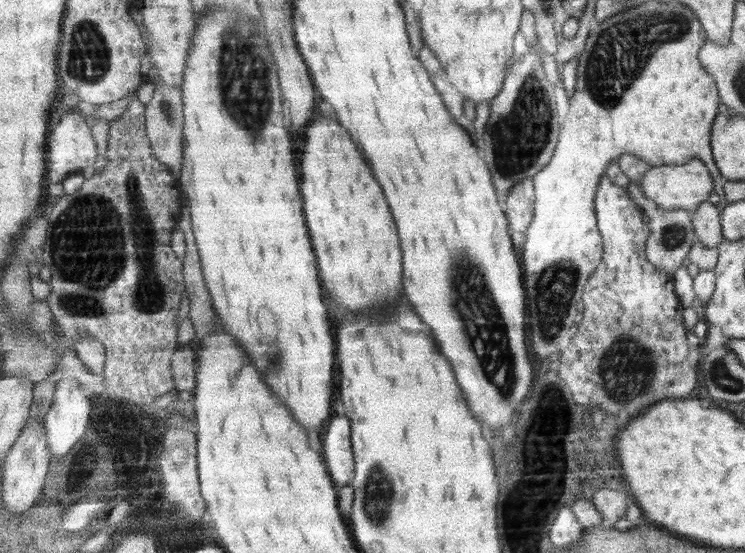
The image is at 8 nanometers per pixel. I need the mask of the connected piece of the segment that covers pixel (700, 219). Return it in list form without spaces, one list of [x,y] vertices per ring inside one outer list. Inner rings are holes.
[[[704,201],[690,212],[691,222],[694,223],[695,236],[699,238],[699,243],[706,248],[716,248],[721,243],[722,235],[720,231],[720,212],[713,204]]]

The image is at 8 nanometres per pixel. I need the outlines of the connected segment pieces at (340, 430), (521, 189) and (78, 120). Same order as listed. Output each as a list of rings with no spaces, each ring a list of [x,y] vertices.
[[[346,415],[333,416],[322,433],[324,456],[337,486],[351,484],[356,477],[355,454],[352,445],[352,424]]]
[[[532,178],[523,180],[505,197],[505,212],[512,233],[526,233],[535,216],[536,192]]]
[[[76,110],[67,111],[67,114],[49,131],[46,152],[47,184],[62,184],[67,177],[80,174],[87,166],[93,166],[97,158],[97,144],[89,124],[83,119],[83,114]]]

